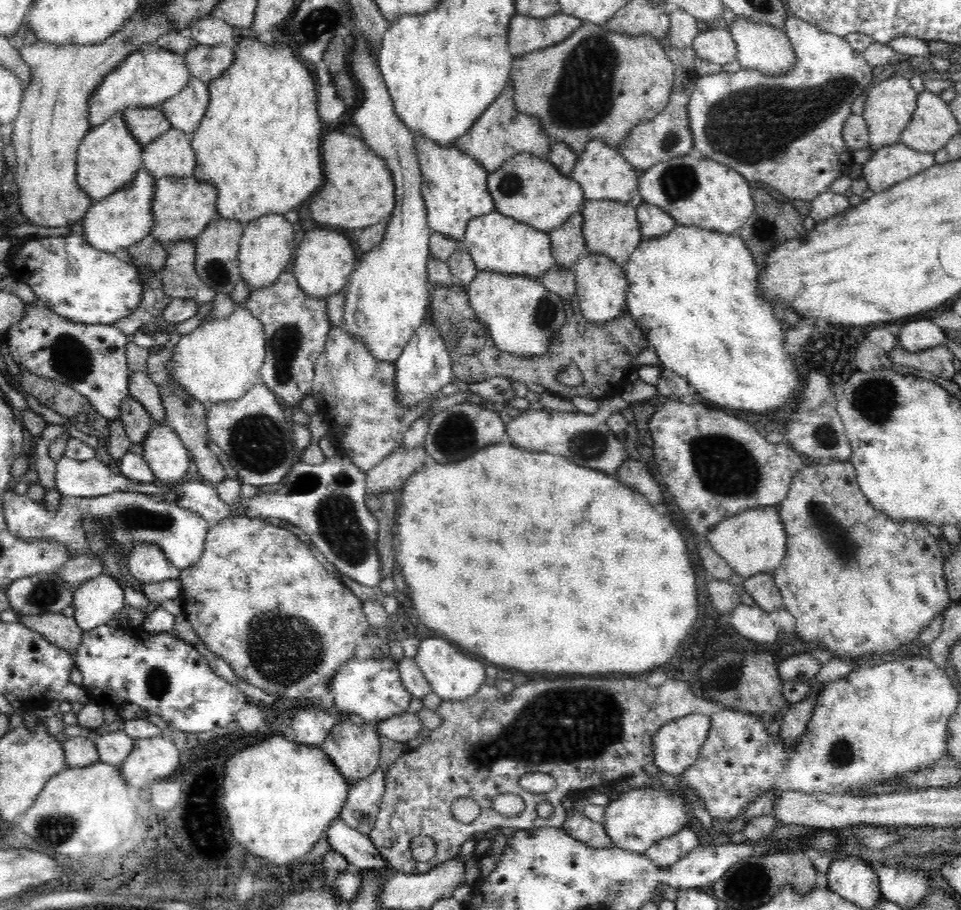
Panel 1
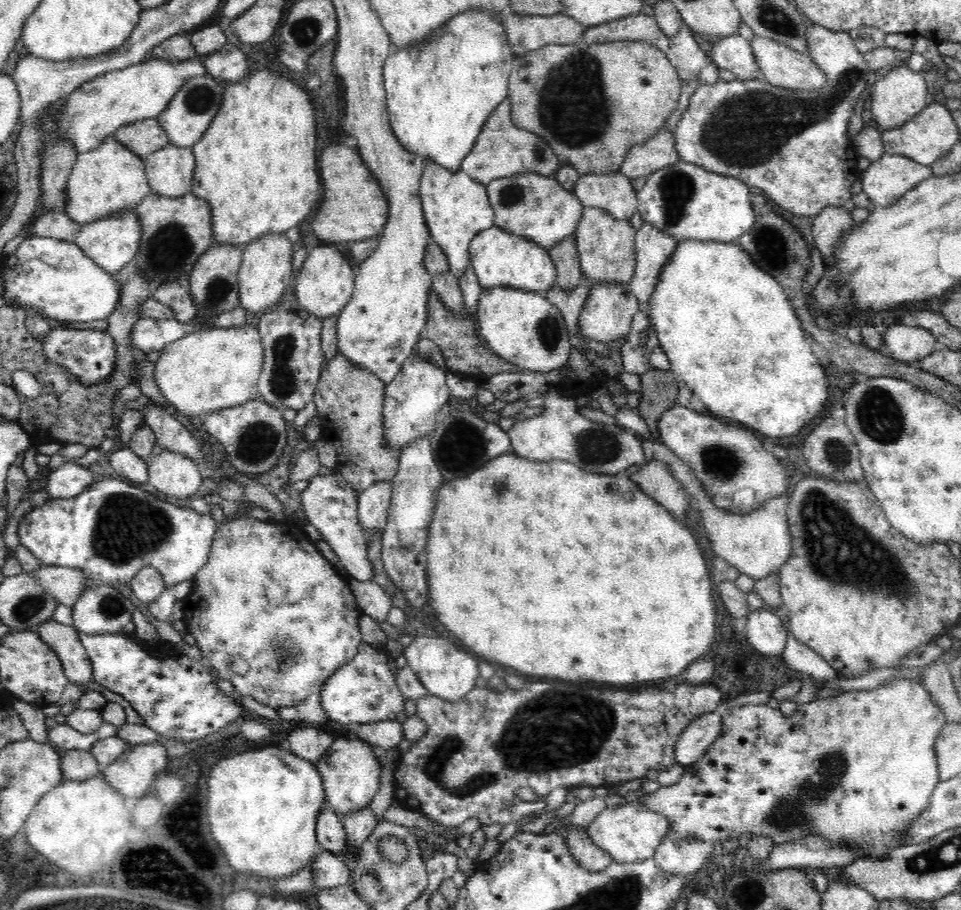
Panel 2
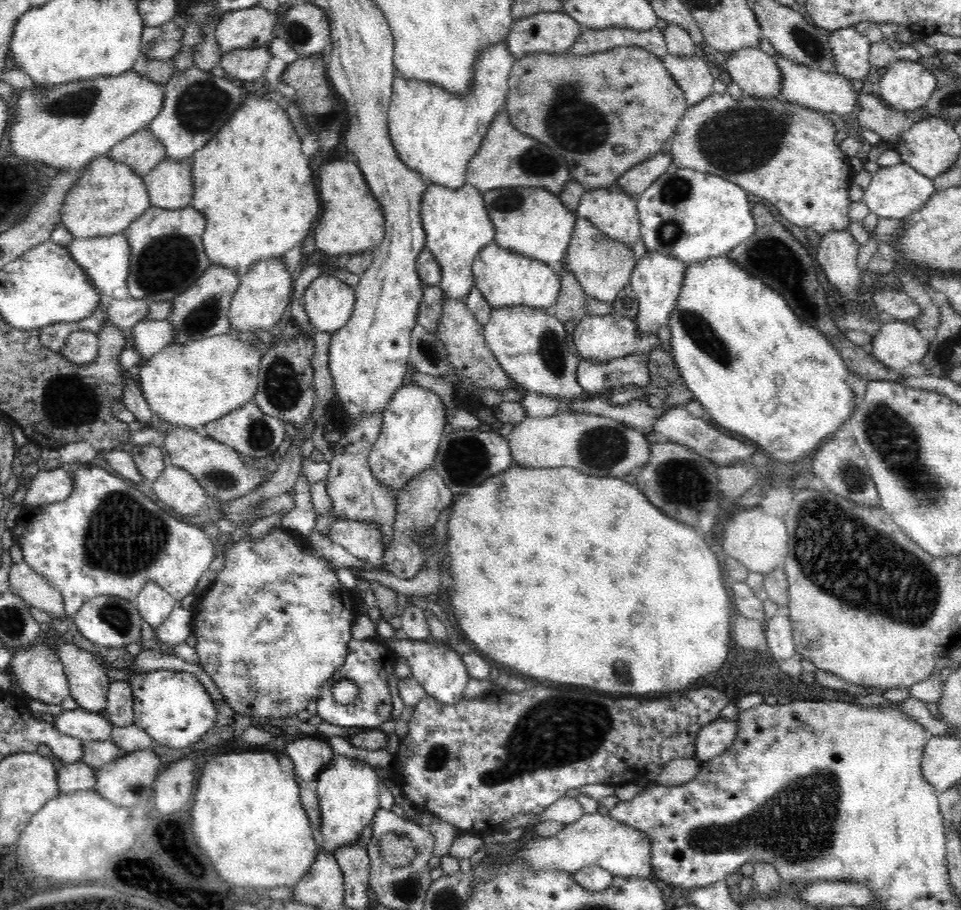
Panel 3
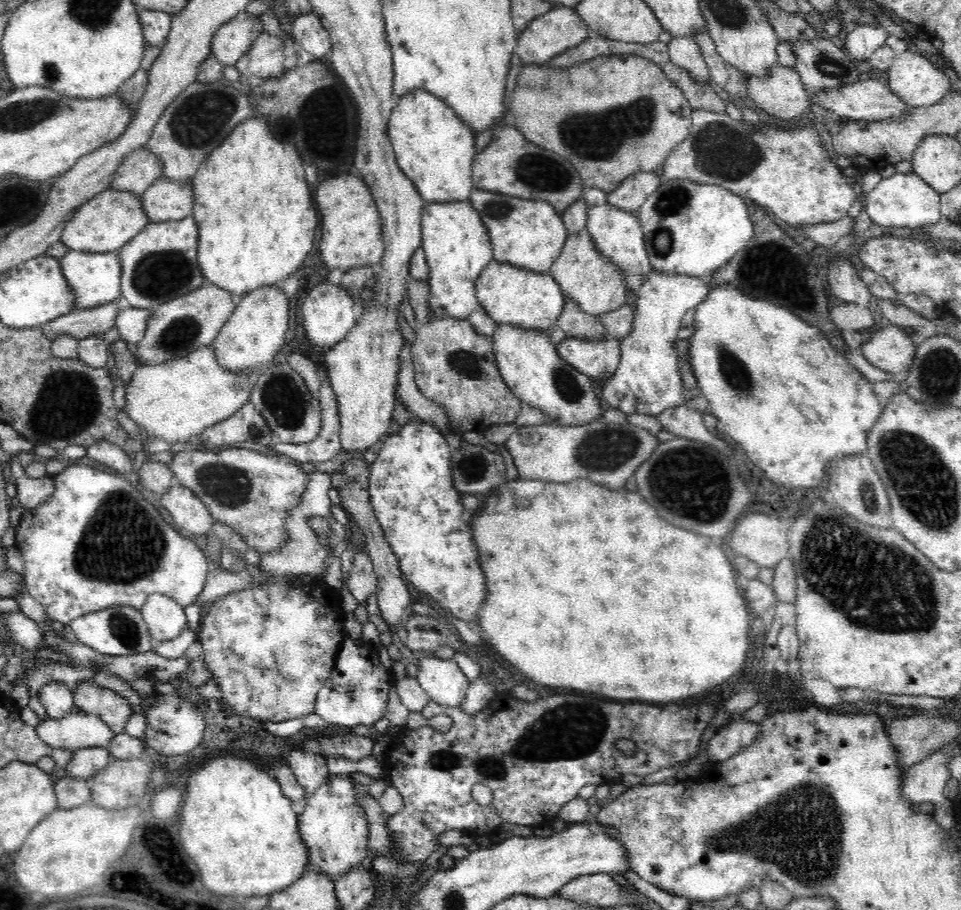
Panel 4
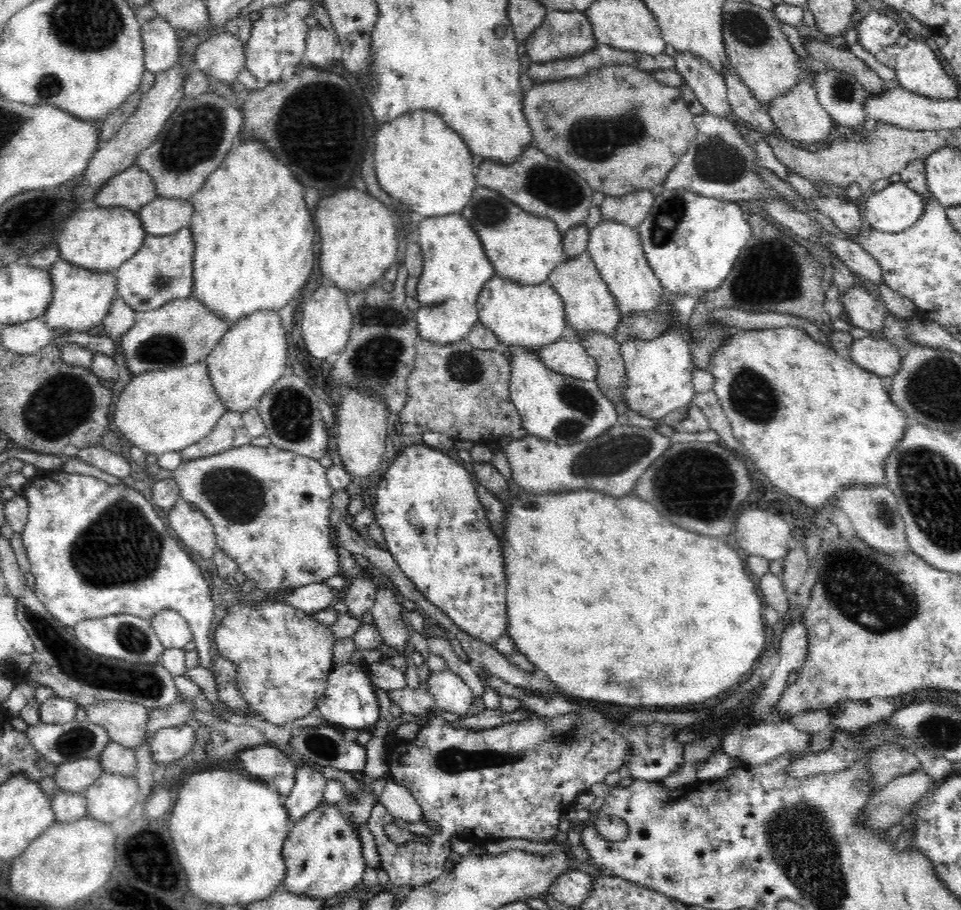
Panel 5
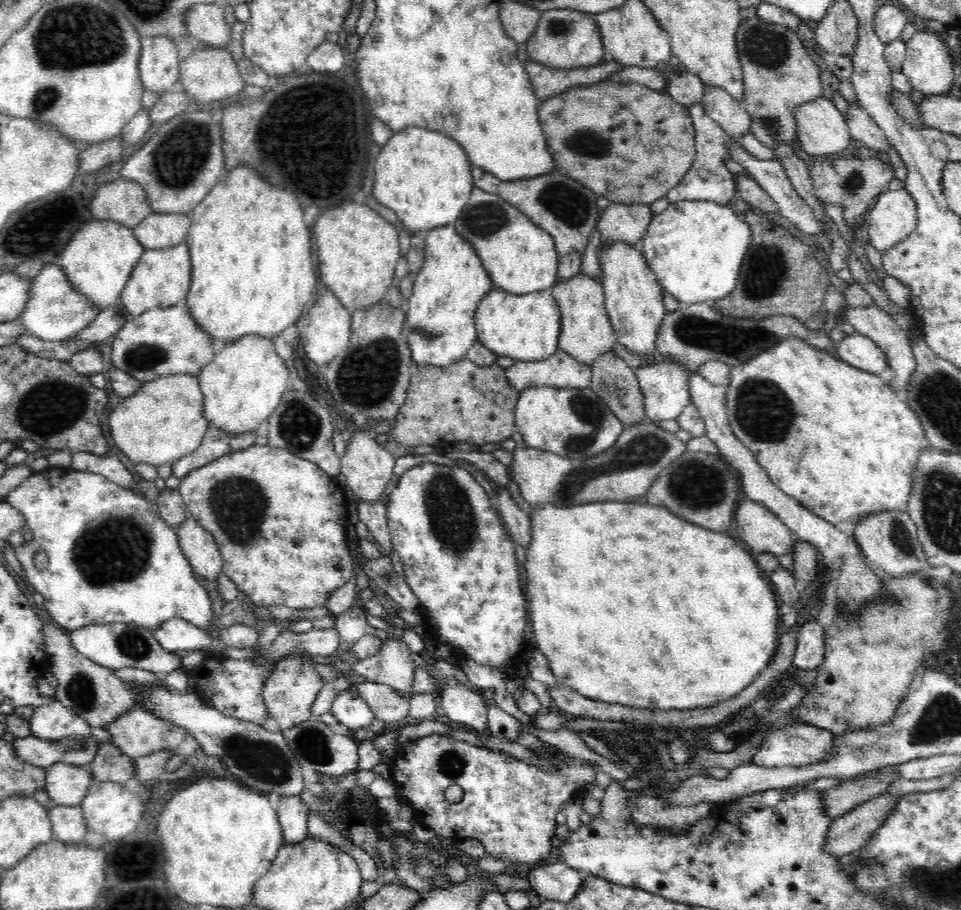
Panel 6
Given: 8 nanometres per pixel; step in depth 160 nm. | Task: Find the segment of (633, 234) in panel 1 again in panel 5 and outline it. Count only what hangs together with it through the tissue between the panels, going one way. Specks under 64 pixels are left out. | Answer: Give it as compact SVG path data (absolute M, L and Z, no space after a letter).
M588 250L580 256L565 259L558 264L550 272L547 283L558 292L565 304L567 336L570 340L578 341L584 334L605 334L614 338L616 326L621 320L617 301L611 296L608 285L601 277Z

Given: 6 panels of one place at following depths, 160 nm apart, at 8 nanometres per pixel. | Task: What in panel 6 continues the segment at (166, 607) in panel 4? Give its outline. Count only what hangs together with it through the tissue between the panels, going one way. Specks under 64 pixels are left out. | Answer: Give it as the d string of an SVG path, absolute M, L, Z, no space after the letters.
M180 618L164 622L153 633L162 649L170 653L176 653L178 650L198 651L207 646L213 651L221 652L227 648L221 638L210 637L202 629Z

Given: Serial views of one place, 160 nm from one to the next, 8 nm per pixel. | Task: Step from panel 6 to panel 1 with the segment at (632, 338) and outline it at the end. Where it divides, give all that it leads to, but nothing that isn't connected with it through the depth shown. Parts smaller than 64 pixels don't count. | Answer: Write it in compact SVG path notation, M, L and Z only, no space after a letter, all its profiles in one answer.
M593 139L578 156L570 178L583 190L585 200L613 200L626 204L639 194L639 178L636 169L619 152L604 141Z

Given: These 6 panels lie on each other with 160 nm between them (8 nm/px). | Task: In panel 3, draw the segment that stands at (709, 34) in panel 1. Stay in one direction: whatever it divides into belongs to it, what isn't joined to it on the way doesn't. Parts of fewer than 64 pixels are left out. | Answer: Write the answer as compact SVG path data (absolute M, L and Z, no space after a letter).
M742 48L730 53L726 78L739 84L752 98L782 97L782 71L773 56L758 48Z

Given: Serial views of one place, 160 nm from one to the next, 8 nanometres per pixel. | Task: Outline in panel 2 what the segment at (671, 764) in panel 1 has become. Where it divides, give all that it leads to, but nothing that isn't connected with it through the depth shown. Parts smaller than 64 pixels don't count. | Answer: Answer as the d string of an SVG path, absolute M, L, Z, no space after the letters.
M722 710L708 712L696 718L676 742L676 762L683 767L694 764L700 760L711 744L723 734Z

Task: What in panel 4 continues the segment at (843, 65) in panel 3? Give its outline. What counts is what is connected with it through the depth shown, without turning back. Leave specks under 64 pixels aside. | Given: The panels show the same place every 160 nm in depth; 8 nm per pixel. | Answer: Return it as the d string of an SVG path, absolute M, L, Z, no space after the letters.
M881 21L858 25L850 33L843 35L847 54L852 54L857 60L868 61L876 50L886 44L889 35Z

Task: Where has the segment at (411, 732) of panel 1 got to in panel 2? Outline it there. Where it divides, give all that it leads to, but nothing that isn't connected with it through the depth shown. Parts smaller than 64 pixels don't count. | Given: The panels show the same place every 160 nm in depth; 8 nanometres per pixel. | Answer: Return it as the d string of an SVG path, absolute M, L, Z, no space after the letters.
M396 719L357 725L355 731L354 736L356 738L379 751L398 748L400 742L405 739L402 723Z

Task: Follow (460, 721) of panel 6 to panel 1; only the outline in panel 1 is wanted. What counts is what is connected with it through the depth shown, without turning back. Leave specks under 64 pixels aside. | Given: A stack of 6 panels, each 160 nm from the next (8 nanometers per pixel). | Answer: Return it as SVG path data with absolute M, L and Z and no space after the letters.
M428 637L421 640L418 654L415 657L416 665L430 683L434 694L447 701L461 701L472 696L485 682L486 668L482 662L468 658L458 648L455 648L446 639Z

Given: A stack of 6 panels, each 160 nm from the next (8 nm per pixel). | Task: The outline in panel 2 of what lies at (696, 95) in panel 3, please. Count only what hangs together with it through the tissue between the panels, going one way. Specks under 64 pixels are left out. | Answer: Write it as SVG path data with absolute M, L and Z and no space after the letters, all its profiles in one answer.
M686 24L672 38L665 55L684 82L696 78L700 70L708 64L706 53L698 47L693 31Z

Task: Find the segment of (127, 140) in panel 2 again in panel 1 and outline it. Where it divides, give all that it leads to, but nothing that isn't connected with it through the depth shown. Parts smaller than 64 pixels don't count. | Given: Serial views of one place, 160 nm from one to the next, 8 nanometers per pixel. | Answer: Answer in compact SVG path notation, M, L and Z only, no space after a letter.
M131 107L124 112L124 121L142 148L148 147L171 130L170 121L164 116L161 107Z

